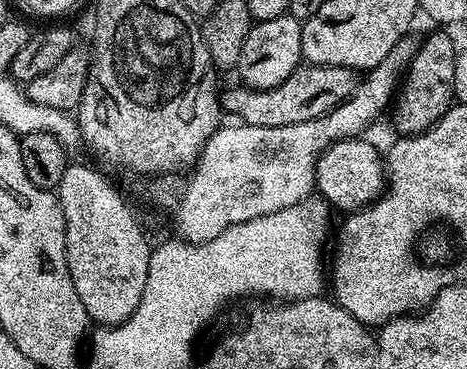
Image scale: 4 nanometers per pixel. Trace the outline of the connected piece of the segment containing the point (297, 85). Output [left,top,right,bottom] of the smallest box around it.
[221,64,357,128]

